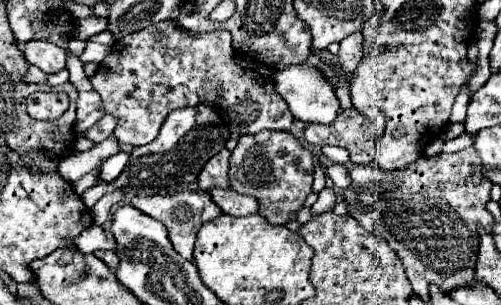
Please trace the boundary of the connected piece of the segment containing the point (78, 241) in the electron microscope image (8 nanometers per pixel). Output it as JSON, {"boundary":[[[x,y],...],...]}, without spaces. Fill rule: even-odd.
{"boundary":[[[98,225],[86,227],[80,235],[72,237],[70,243],[80,251],[80,253],[94,253],[98,249],[114,249],[114,239],[106,237],[104,231]]]}

